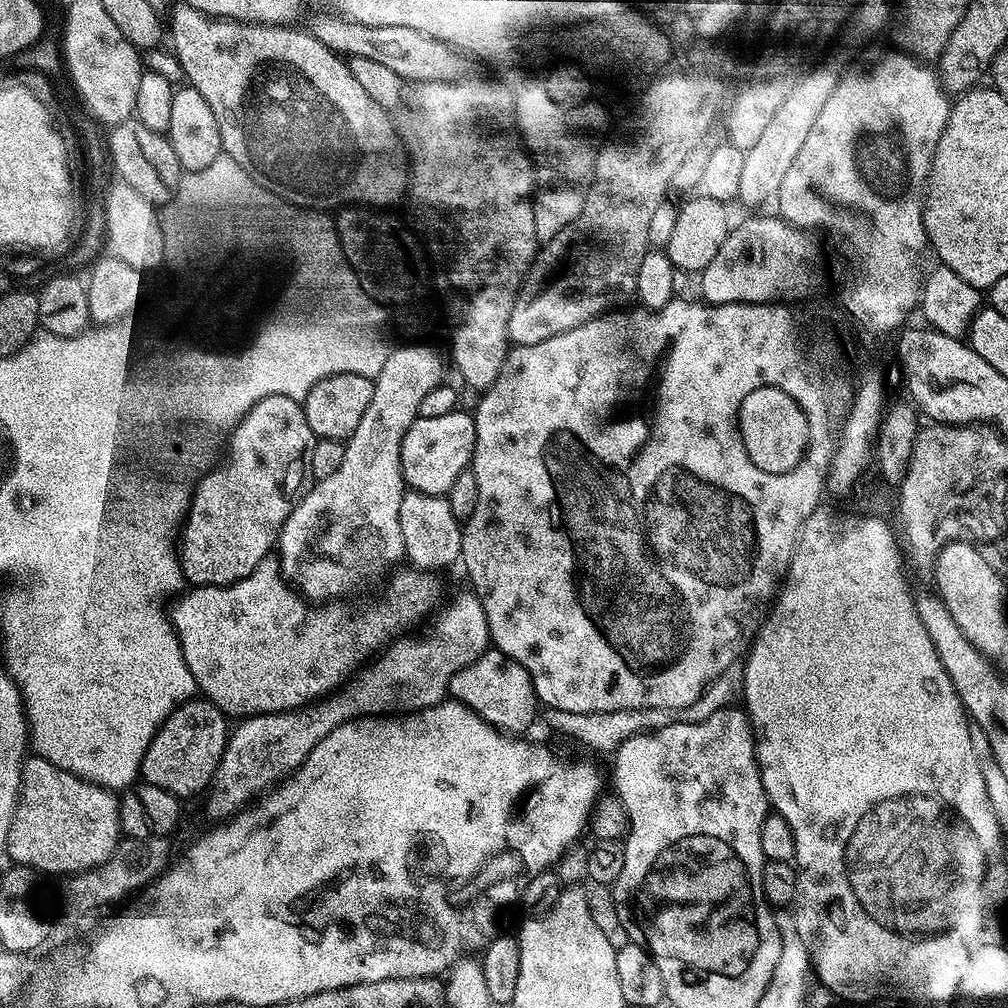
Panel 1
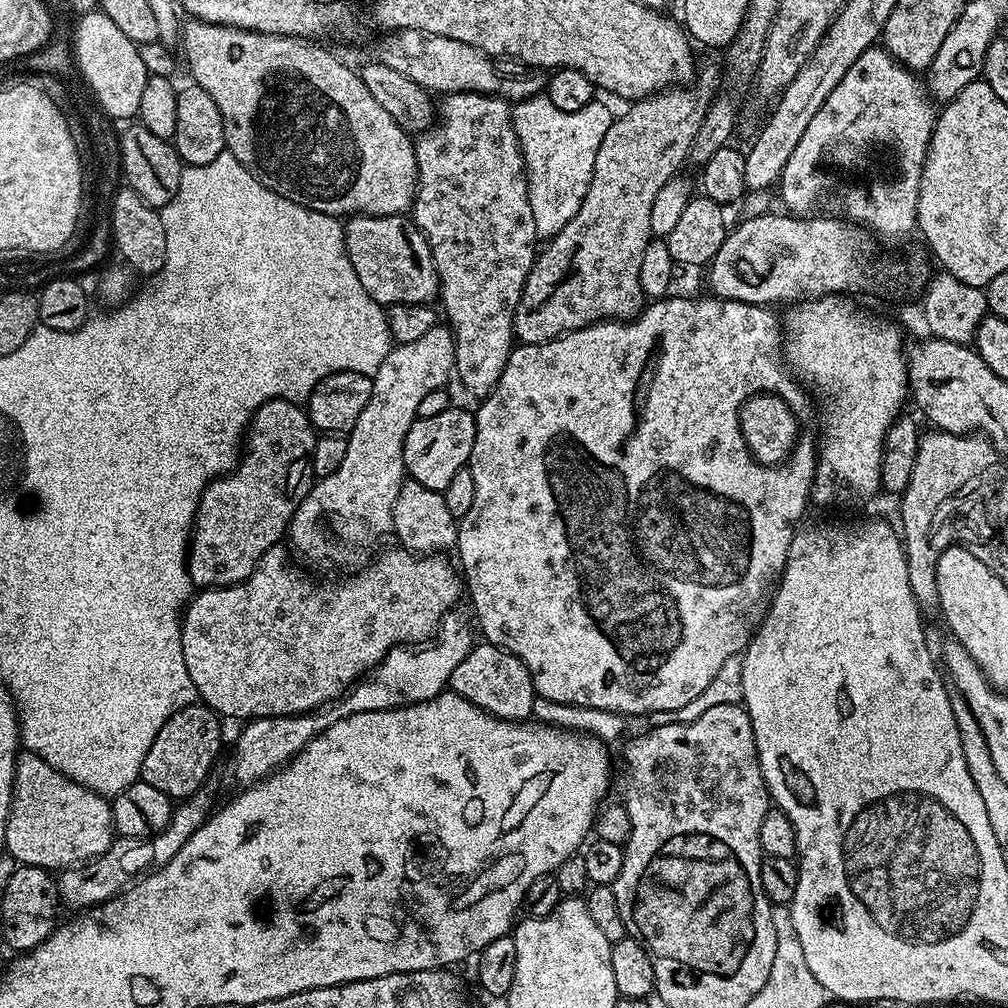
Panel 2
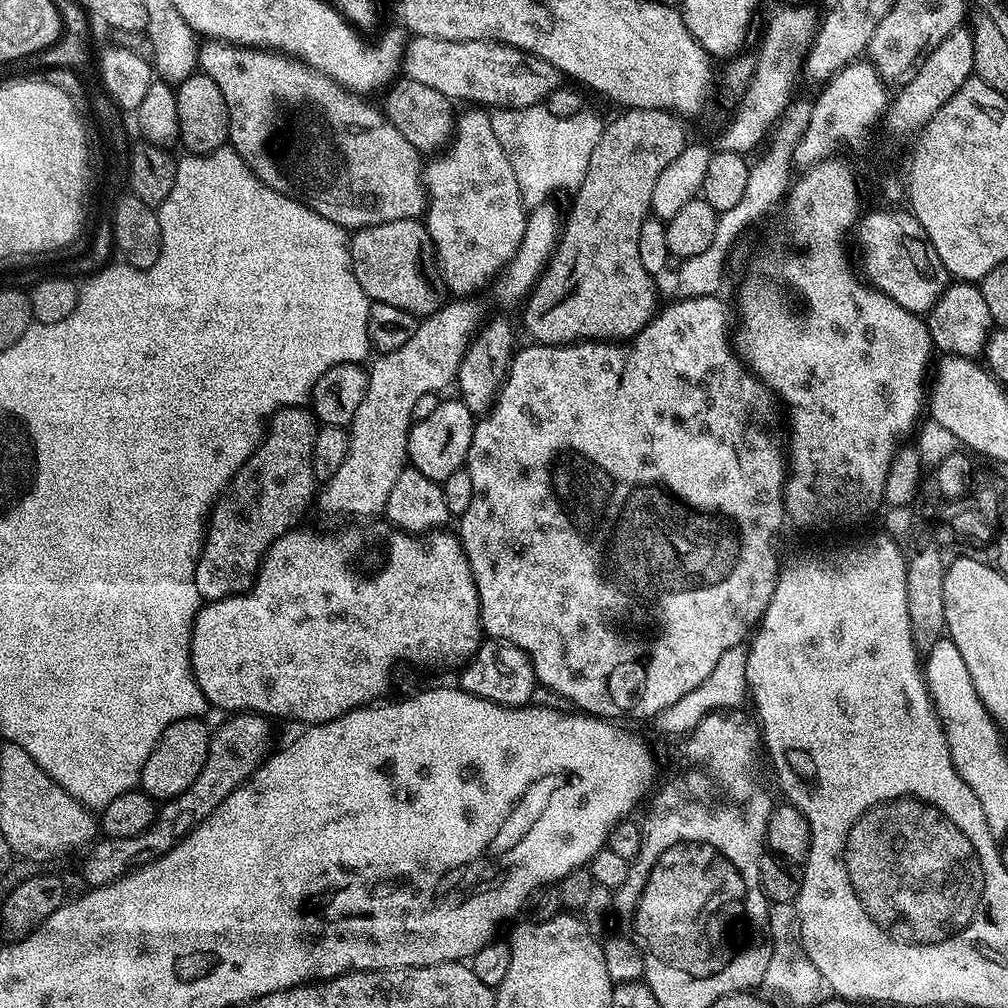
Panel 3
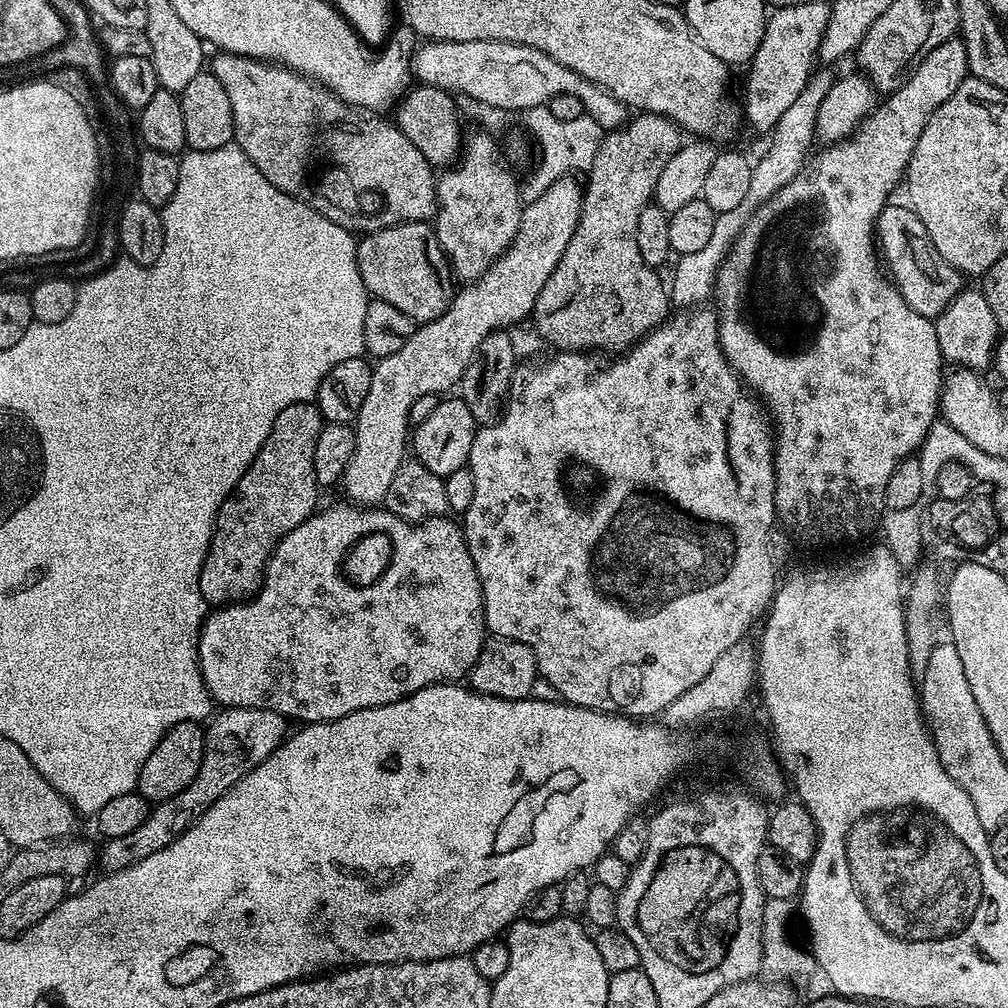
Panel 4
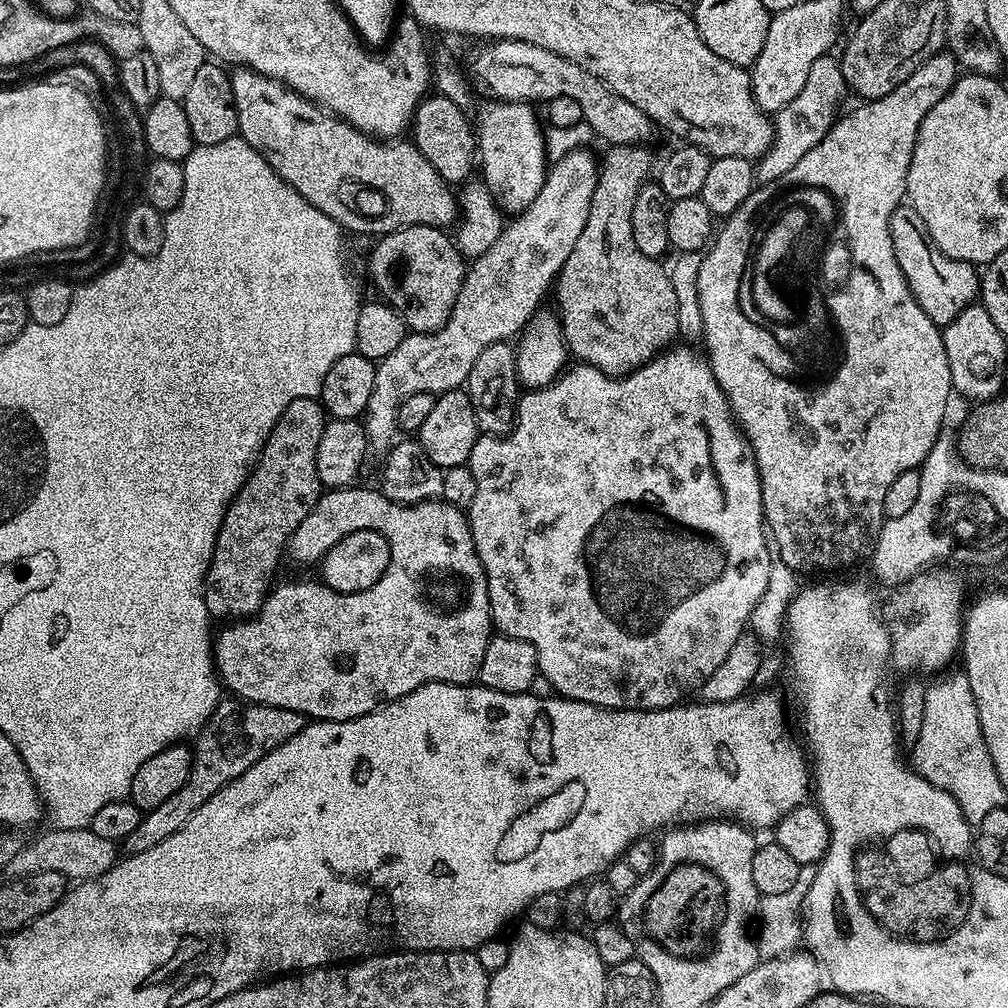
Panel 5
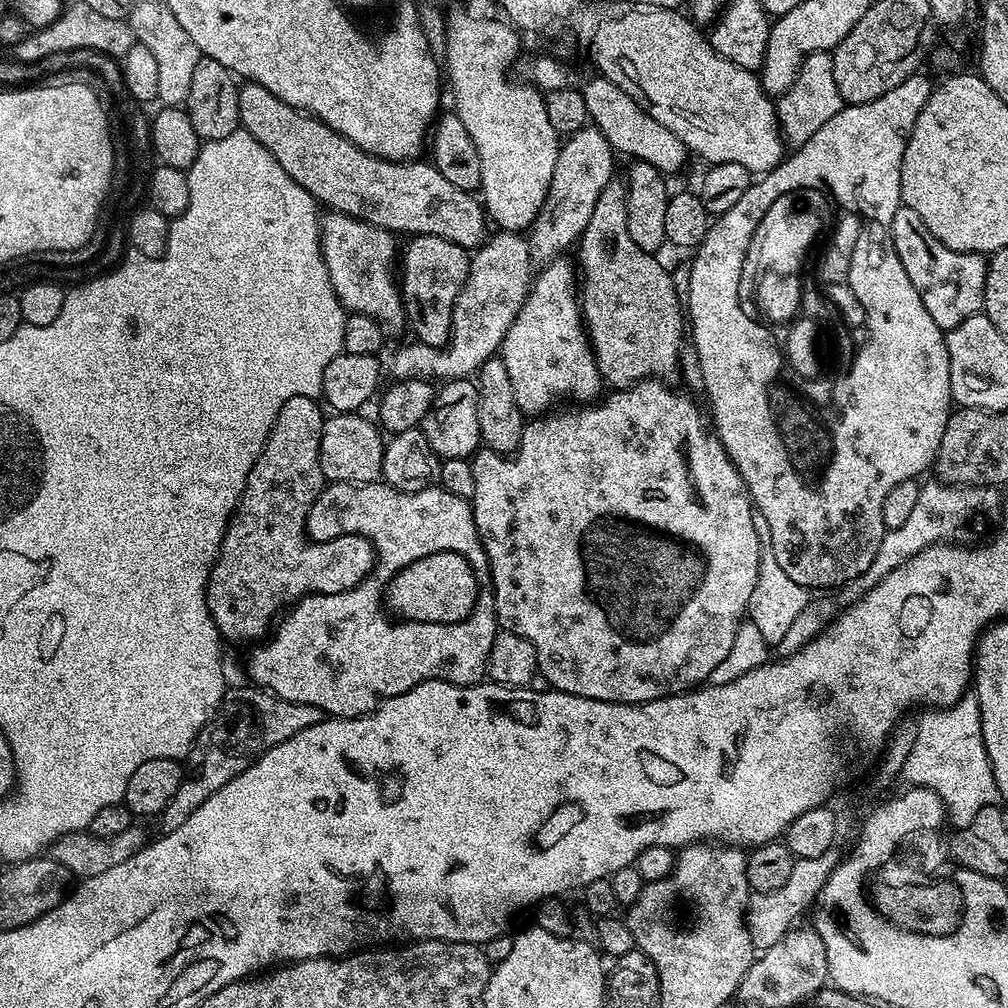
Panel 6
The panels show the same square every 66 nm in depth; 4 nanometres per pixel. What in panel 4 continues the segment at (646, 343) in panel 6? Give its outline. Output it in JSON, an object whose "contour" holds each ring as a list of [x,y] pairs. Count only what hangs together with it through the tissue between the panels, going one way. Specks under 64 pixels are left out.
{"contour":[[[642,112],[633,115],[621,128],[611,129],[598,146],[598,154],[594,154],[594,162],[586,173],[588,184],[586,180],[583,185],[584,201],[578,226],[562,258],[558,258],[554,274],[546,278],[546,286],[542,286],[542,294],[538,294],[532,307],[531,323],[536,323],[537,334],[546,343],[553,344],[553,349],[562,352],[603,350],[608,354],[623,354],[668,319],[670,292],[665,281],[664,284],[660,281],[660,272],[642,260],[637,241],[638,218],[653,199],[662,166],[670,162],[681,143],[682,132],[674,121],[653,112]]]}

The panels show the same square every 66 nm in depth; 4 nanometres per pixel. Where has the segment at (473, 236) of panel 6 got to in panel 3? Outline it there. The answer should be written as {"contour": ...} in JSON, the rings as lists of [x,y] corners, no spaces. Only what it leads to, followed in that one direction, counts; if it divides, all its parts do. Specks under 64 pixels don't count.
{"contour":[[[205,39],[199,45],[200,58],[198,61],[199,71],[205,72],[214,80],[218,90],[222,90],[222,98],[226,98],[226,110],[228,111],[228,144],[232,151],[238,153],[250,166],[250,170],[266,186],[286,194],[292,200],[302,202],[310,210],[322,214],[322,218],[330,218],[338,226],[345,230],[357,230],[366,227],[374,227],[376,224],[398,222],[400,219],[415,220],[426,208],[426,185],[422,179],[422,153],[388,121],[381,109],[372,104],[367,104],[363,95],[351,92],[334,77],[330,77],[324,71],[312,67],[305,60],[286,52],[255,48],[242,44],[229,44],[226,40]]]}

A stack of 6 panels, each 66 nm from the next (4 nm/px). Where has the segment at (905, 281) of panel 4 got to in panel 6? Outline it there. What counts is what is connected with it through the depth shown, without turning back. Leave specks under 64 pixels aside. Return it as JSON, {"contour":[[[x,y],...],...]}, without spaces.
{"contour":[[[903,206],[894,214],[892,237],[894,250],[898,250],[898,258],[902,258],[902,266],[906,266],[910,282],[914,282],[914,290],[918,290],[926,310],[930,310],[930,318],[934,318],[940,328],[954,329],[983,309],[988,260],[981,253],[950,250],[950,246],[930,234],[926,222],[922,222],[914,210]]]}

